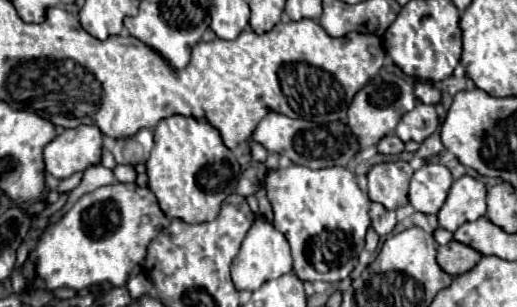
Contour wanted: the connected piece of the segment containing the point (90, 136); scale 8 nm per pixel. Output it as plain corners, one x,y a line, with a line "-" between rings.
78,126
74,130
64,130
52,142
44,146
44,164
46,172
52,174
56,180
70,178
76,172
84,172
88,166
100,162
102,150
102,132
96,126

